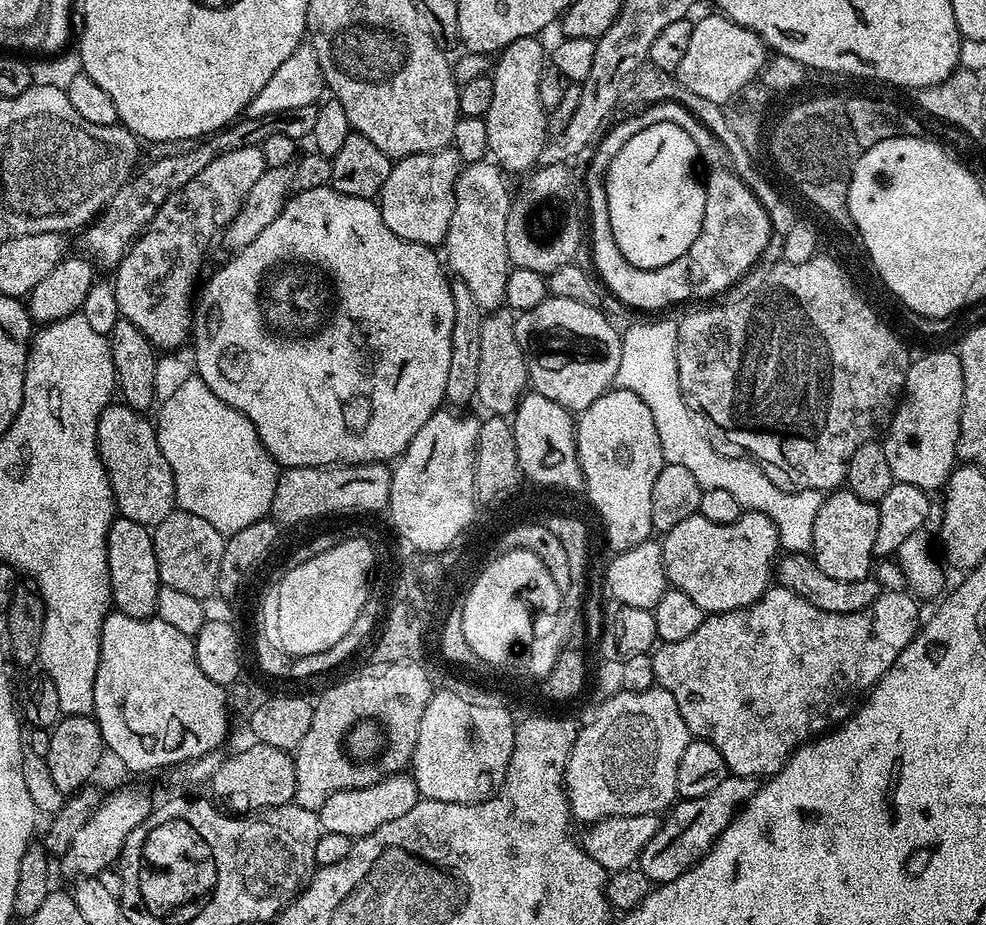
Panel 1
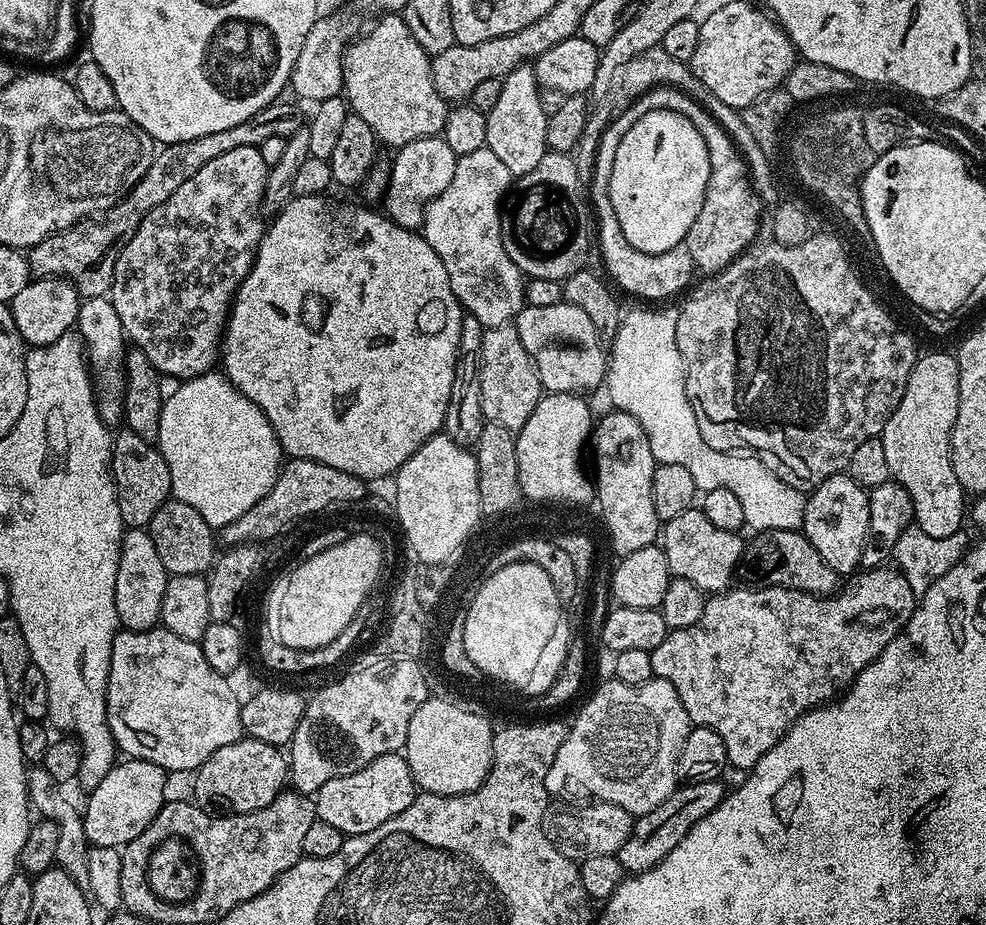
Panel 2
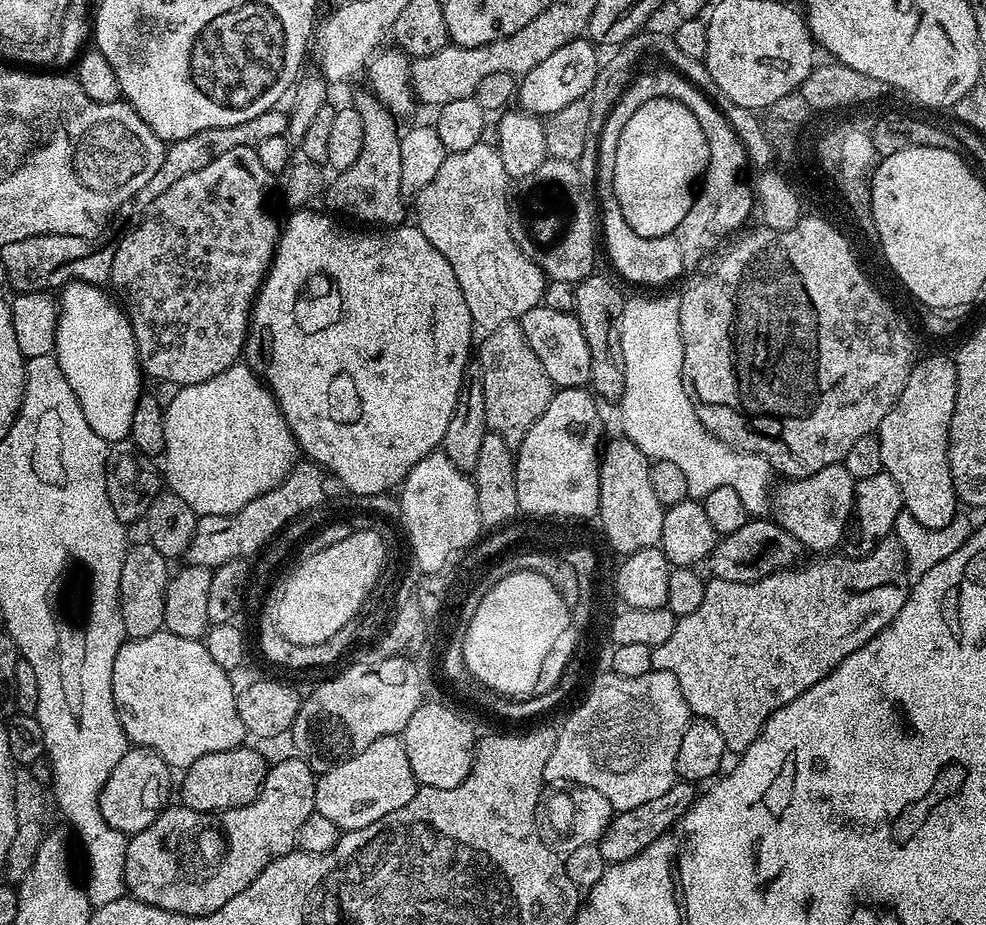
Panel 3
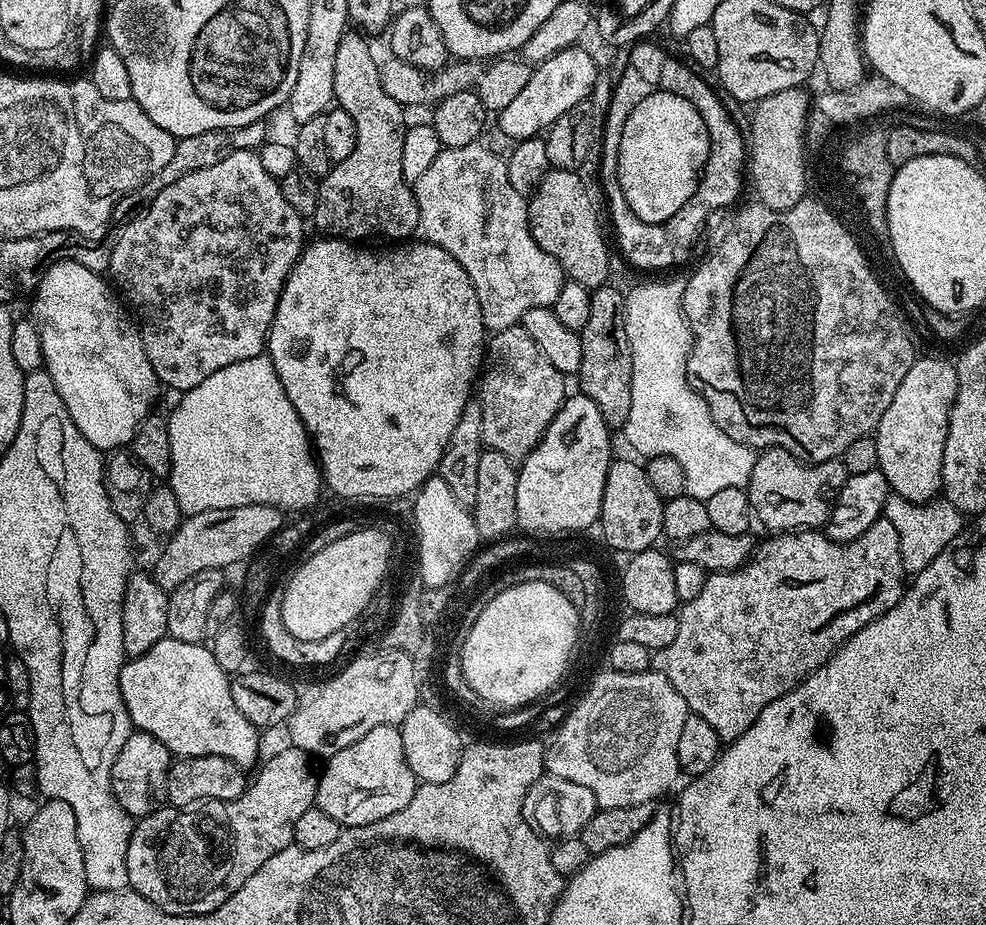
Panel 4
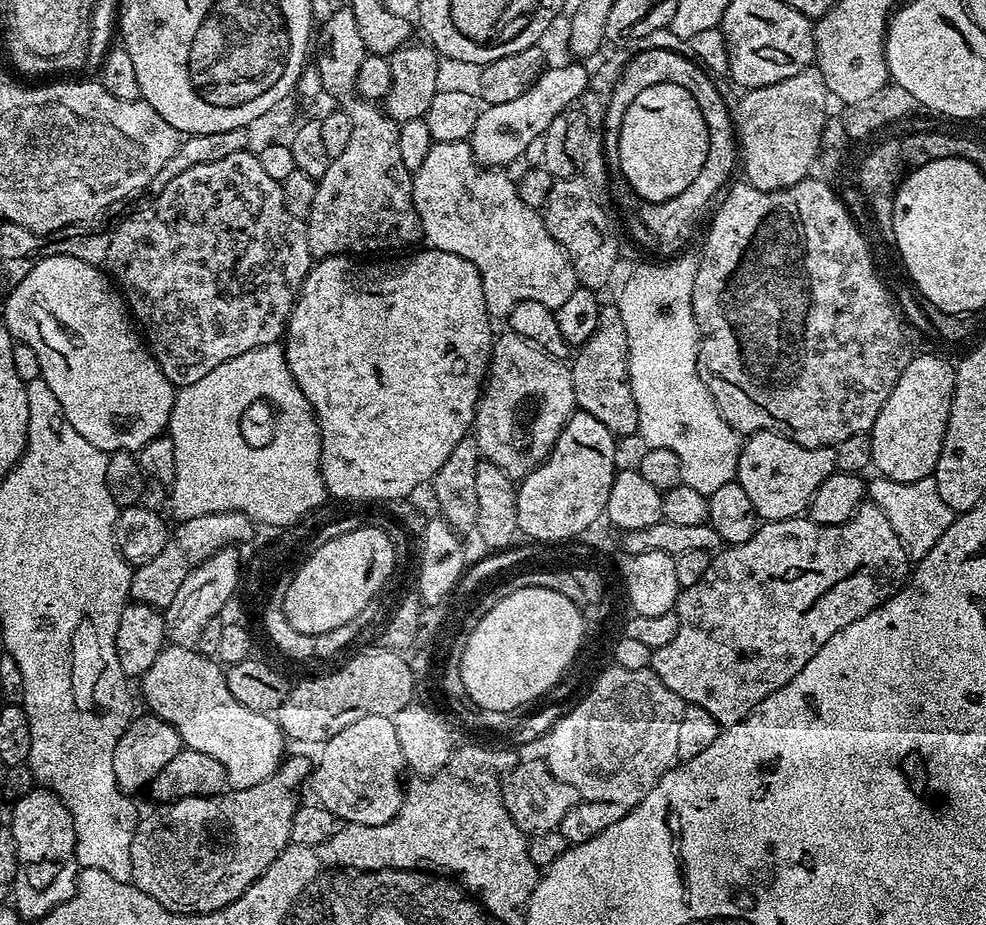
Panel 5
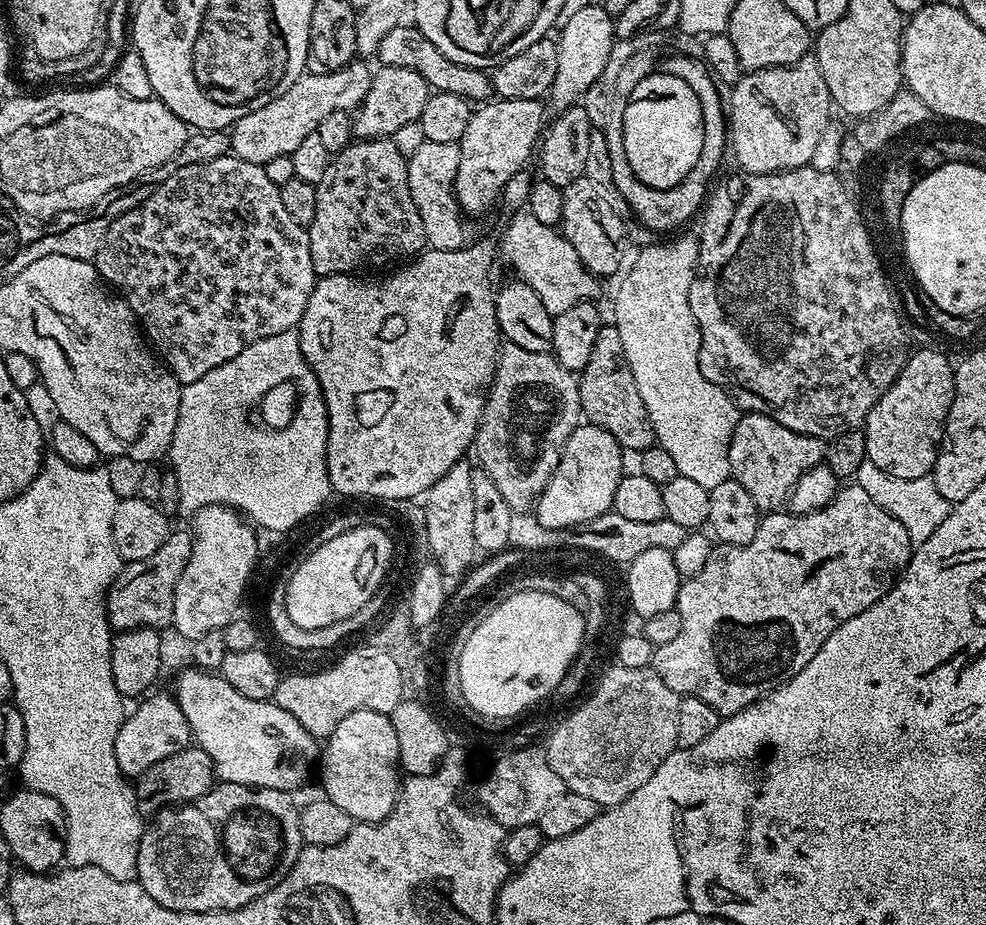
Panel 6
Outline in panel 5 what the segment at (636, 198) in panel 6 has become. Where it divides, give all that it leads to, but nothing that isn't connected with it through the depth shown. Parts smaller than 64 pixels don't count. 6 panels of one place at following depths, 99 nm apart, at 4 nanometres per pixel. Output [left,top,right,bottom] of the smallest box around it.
[636,102,738,258]

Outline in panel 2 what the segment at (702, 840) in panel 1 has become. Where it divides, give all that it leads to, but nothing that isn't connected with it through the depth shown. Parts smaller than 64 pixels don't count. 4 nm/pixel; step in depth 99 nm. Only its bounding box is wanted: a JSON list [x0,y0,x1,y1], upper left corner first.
[615,780,726,874]

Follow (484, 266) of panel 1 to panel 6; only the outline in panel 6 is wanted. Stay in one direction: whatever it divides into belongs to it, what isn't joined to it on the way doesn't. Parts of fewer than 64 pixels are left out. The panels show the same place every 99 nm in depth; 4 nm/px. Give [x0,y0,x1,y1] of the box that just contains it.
[408,140,597,316]

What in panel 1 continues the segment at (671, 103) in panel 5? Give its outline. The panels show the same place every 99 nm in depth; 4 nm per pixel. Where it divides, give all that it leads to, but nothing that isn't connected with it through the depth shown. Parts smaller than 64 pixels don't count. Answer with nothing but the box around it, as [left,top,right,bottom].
[604,122,705,268]

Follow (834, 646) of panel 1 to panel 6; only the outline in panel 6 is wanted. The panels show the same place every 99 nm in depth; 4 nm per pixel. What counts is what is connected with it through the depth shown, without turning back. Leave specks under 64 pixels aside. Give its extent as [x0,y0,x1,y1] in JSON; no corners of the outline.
[650,482,914,717]

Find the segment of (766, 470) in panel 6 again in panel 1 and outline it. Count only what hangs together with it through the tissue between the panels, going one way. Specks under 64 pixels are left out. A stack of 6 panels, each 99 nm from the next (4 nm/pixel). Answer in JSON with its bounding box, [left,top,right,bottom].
[810,490,880,582]

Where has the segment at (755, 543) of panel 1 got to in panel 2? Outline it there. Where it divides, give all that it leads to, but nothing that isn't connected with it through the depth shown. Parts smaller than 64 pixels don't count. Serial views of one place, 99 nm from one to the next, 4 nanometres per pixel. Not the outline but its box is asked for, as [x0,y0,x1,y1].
[662,506,746,594]

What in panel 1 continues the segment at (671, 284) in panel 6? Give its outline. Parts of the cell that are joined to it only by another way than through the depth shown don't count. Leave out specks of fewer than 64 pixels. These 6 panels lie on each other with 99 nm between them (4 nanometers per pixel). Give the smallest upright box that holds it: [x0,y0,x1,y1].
[616,319,825,553]

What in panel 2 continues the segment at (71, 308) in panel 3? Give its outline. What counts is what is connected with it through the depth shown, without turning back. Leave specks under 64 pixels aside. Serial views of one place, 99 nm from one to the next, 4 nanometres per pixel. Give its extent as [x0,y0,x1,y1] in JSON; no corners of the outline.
[76,296,126,426]

